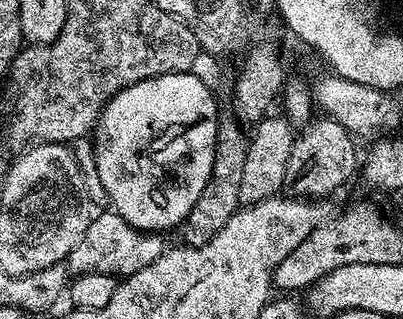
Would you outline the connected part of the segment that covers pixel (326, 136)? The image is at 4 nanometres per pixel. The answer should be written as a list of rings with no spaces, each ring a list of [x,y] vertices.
[[[322,116],[321,121],[313,119],[308,122],[296,134],[293,146],[291,147],[291,159],[287,159],[287,179],[285,180],[285,189],[292,196],[303,197],[306,199],[325,199],[340,187],[344,181],[349,181],[353,177],[353,172],[359,169],[359,153],[357,157],[357,145],[353,134],[348,133],[344,127],[333,121],[331,118]]]

